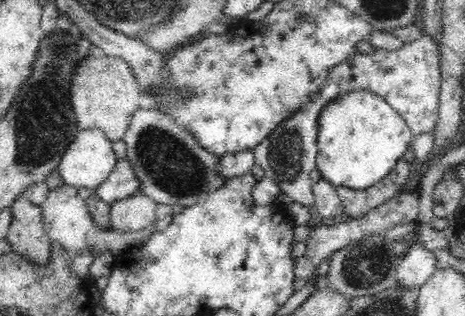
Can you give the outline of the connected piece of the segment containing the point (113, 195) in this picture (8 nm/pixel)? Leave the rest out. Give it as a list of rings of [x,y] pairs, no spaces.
[[[124,158],[116,162],[116,167],[107,180],[93,191],[93,195],[112,204],[139,193],[139,187],[141,187],[139,178],[135,176],[129,160]]]

